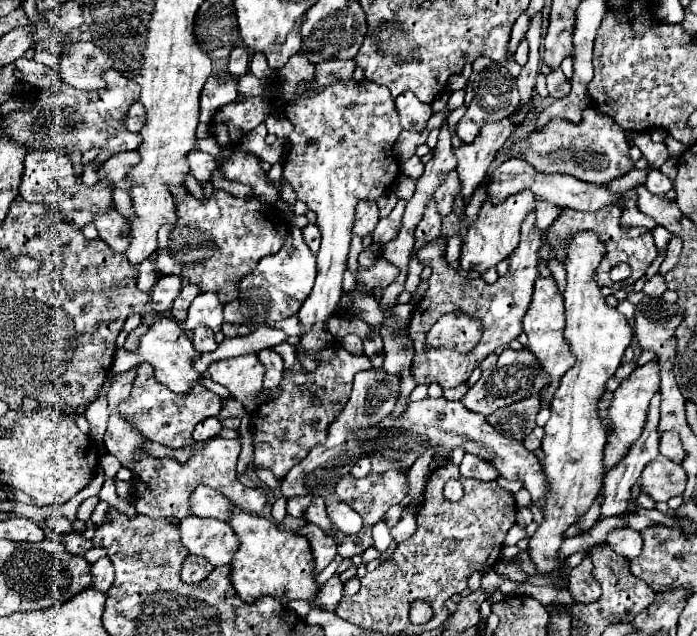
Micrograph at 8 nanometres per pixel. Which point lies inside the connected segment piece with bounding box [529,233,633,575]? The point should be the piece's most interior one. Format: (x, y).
(598, 335)

